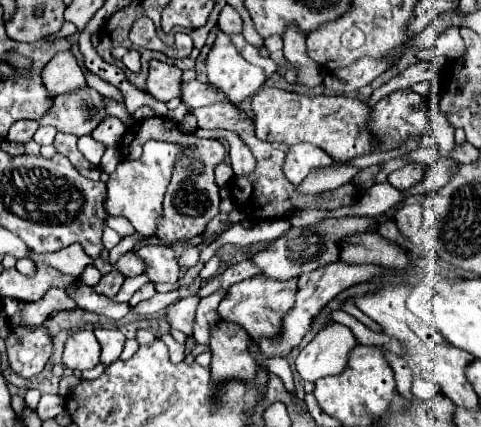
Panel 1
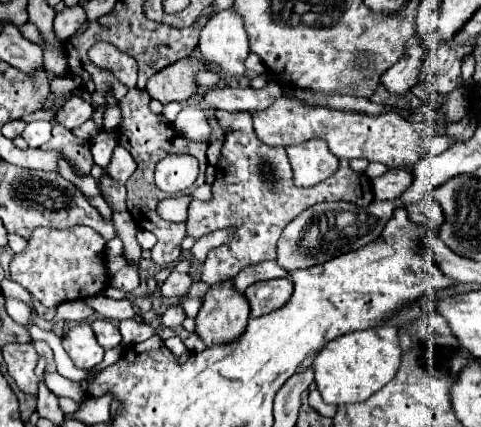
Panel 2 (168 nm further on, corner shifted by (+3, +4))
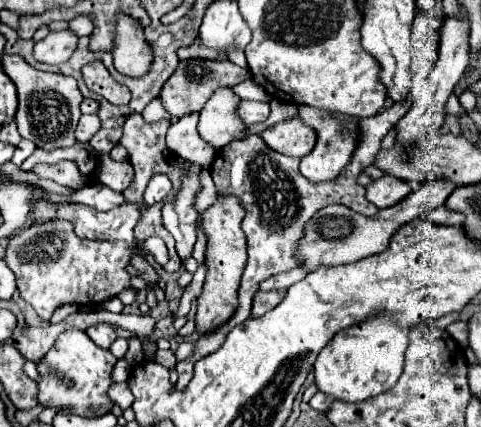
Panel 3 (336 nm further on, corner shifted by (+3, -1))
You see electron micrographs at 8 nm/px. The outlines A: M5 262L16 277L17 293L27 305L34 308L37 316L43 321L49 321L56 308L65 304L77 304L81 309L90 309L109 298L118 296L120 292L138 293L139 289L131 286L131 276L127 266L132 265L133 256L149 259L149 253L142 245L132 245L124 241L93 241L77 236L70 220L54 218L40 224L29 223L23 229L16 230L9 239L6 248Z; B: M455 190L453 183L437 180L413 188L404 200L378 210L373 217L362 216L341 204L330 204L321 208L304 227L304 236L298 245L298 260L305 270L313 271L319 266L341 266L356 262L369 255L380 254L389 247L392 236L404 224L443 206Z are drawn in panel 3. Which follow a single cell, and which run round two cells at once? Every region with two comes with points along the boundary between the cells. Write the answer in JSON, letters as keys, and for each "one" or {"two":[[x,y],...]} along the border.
{"A":"one","B":"one"}

